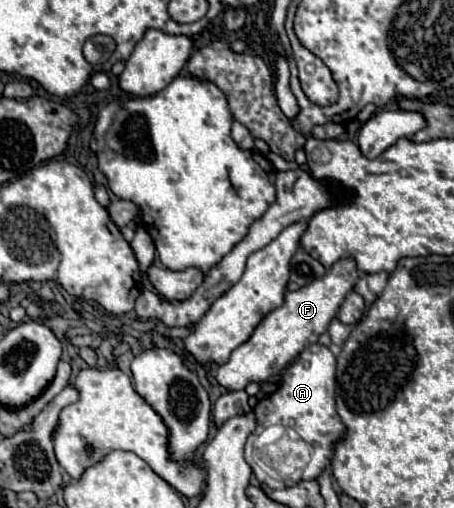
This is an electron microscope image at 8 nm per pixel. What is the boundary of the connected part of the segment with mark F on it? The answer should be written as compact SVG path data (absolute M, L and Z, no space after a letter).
M354 258L338 260L324 276L318 280L286 292L284 304L262 318L248 342L238 346L230 360L216 370L218 384L228 390L242 390L248 382L268 382L270 376L278 376L306 346L318 342L318 336L328 330L330 320L338 314L338 308L346 294L354 288L358 280L358 268Z

